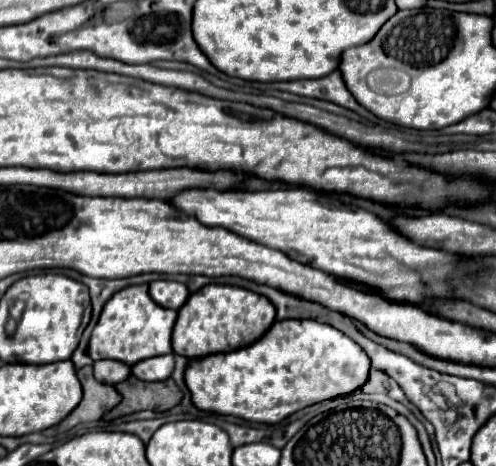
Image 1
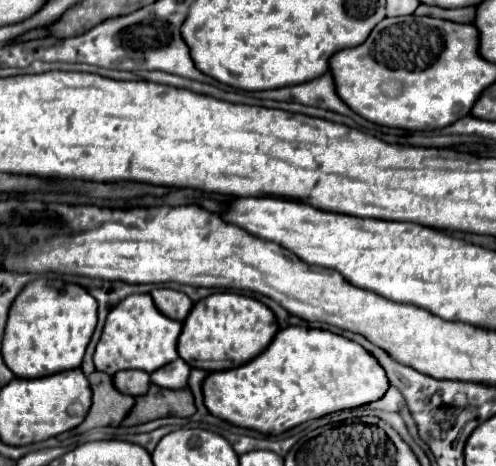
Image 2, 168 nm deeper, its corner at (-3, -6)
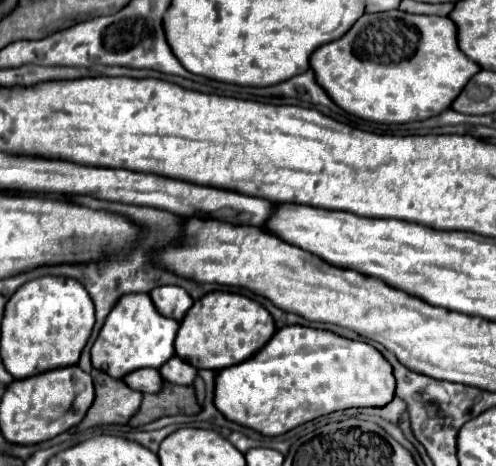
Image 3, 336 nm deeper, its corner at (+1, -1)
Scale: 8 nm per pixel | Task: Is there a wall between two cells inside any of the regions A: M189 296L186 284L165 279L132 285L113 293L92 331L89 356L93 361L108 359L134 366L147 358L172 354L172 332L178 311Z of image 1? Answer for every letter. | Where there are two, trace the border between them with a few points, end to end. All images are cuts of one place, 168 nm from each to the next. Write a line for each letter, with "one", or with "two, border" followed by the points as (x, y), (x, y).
A: two, border (148, 284), (148, 294), (159, 305), (177, 311)

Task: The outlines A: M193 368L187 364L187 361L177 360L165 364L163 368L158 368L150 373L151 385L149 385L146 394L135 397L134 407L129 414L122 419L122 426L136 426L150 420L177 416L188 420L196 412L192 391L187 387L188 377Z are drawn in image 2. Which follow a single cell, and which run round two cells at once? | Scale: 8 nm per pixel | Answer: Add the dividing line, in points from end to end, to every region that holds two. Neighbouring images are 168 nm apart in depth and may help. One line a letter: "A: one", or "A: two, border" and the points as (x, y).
A: two, border (151, 383), (156, 386), (172, 389), (186, 387)

